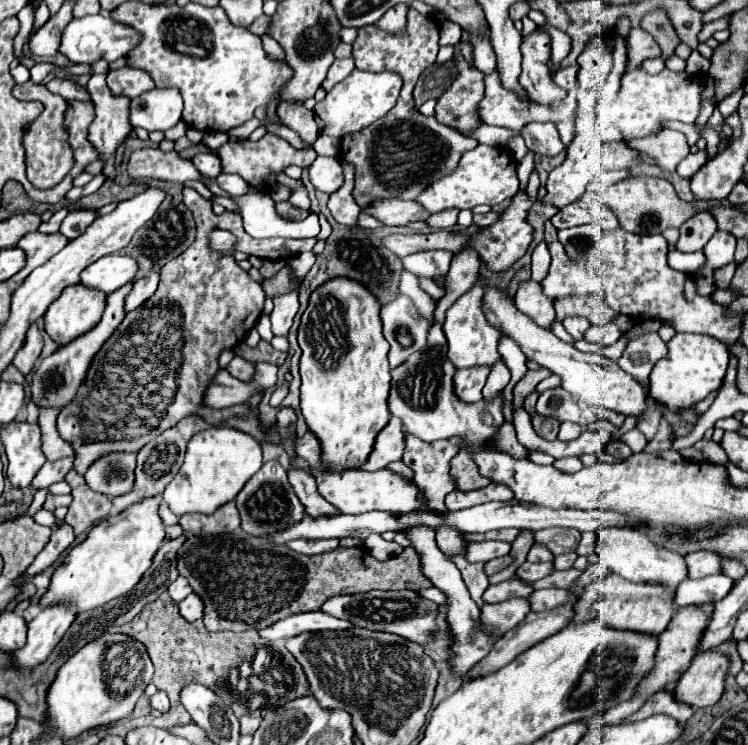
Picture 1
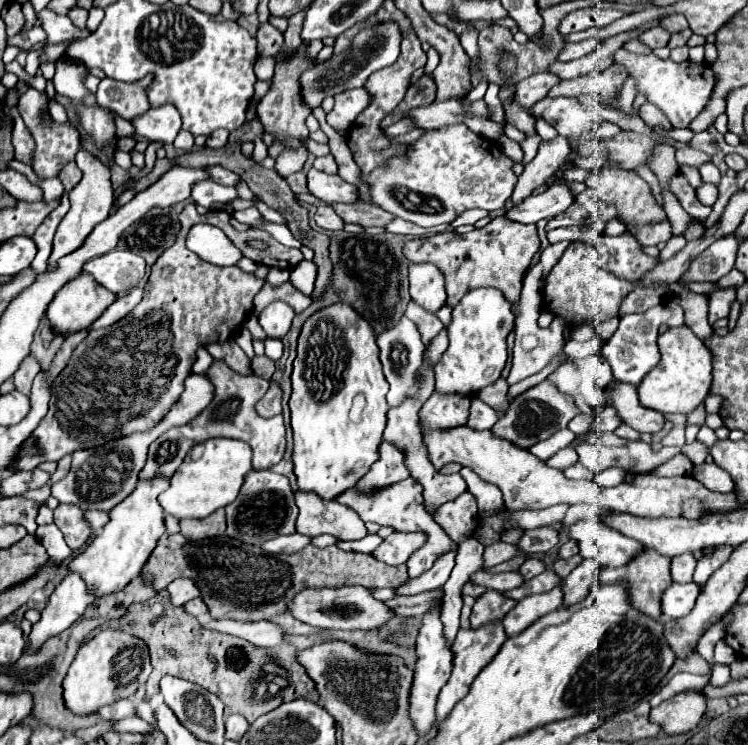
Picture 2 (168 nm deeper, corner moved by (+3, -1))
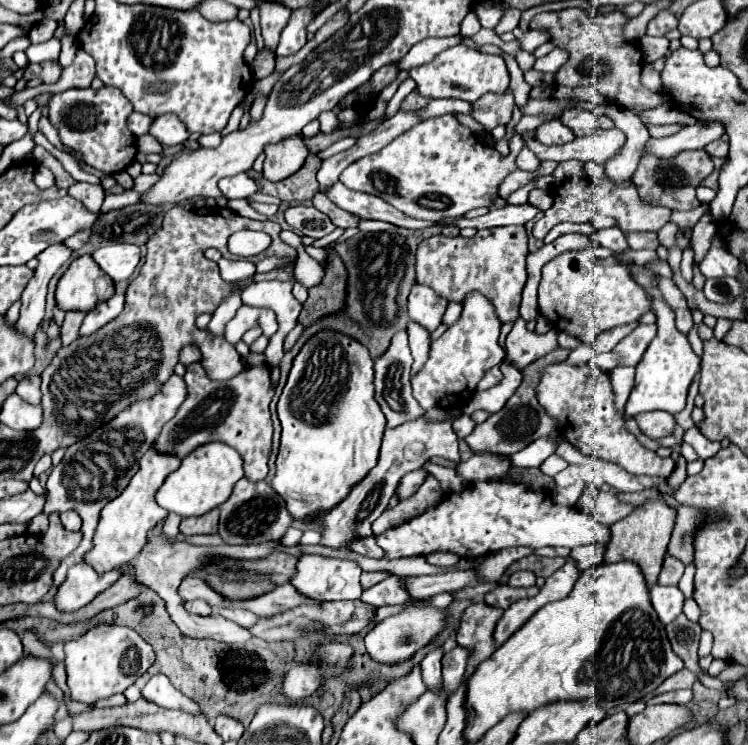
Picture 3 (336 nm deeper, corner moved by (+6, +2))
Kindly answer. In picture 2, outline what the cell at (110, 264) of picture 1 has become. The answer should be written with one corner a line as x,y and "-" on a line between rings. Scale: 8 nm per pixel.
113,249
87,261
83,269
111,293
123,293
133,289
145,277
145,259
131,251

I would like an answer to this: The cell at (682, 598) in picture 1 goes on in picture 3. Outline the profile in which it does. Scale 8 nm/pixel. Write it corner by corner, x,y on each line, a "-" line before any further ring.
656,584
650,590
650,600
652,600
652,606
654,606
658,618
664,624
670,624
672,620
676,620
678,614
682,614
684,594
678,586
660,586
660,584

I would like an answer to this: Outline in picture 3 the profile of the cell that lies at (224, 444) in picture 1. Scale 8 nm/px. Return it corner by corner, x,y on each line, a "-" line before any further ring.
208,442
190,452
178,470
168,474
160,490
156,492
156,502
168,512
180,514
182,518
200,516
212,508
226,502
234,490
234,484
244,476
240,454
224,442

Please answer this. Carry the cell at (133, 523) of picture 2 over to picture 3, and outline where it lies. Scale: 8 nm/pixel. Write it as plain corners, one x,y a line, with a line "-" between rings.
148,450
142,456
140,470
132,476
126,490
102,508
100,522
94,534
94,546
84,556
86,564
90,564
96,572
104,574
104,572
110,572
112,568
124,566
126,562
130,562
134,556
142,552
144,542
148,542
148,532
168,516
168,512
156,504
154,494
162,486
166,476
174,472
178,466
180,466
180,458
176,456
162,456
154,450

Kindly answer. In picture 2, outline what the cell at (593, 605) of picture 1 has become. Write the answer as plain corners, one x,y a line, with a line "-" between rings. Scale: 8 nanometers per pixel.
643,547
643,551
623,567
601,567
605,583
625,583
635,609
659,619
659,595
671,585
669,557

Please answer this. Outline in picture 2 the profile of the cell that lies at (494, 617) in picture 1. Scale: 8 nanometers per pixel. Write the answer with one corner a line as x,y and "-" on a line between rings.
495,623
495,627
481,627
479,631
459,631
457,633
457,639
455,643
451,645
451,653
453,653
453,671
451,671
451,677
449,681
445,683
445,687
441,689
439,697
437,697
437,705
435,705
435,725
439,727
443,723
443,719
451,713
451,709
455,707
455,703
459,703
467,693
469,693
469,687
473,683
473,679
479,675
479,671
497,655
499,647
505,643
507,635
503,631
503,625
501,623

